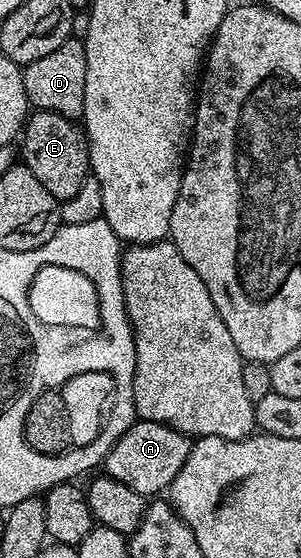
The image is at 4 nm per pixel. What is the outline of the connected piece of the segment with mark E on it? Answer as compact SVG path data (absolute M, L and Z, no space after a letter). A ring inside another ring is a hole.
M35 111L28 114L21 132L22 166L27 167L53 193L57 200L68 199L81 189L81 185L89 178L91 155L87 152L87 136L84 128L74 119L66 119L57 113Z

